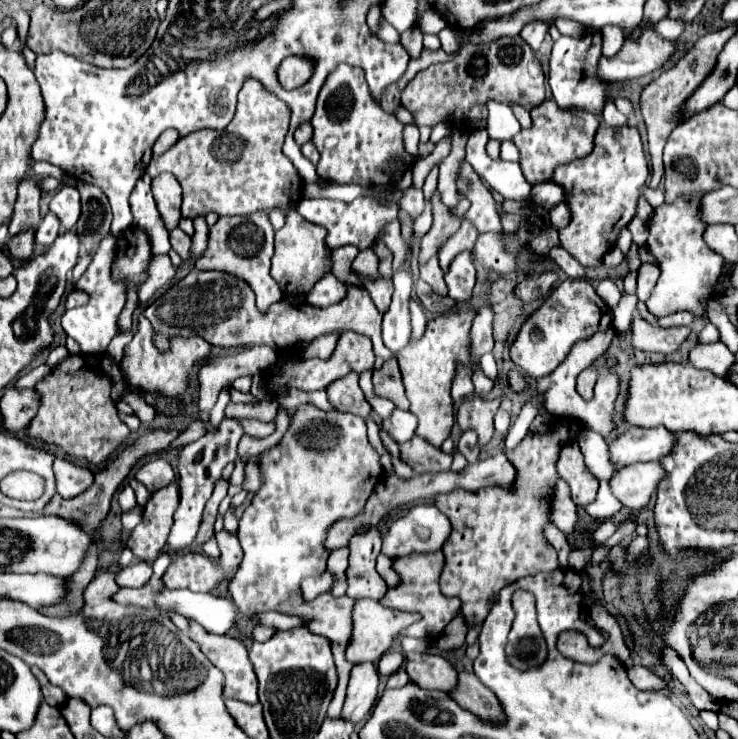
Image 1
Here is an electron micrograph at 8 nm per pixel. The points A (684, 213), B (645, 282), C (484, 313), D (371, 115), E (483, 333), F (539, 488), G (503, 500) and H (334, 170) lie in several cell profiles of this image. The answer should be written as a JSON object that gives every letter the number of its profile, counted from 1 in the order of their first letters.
{"A":1,"B":2,"C":3,"D":4,"E":3,"F":5,"G":5,"H":4}

